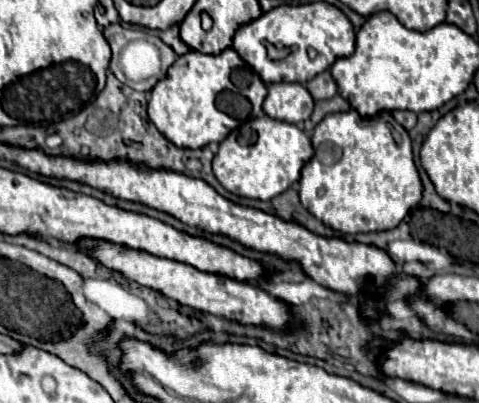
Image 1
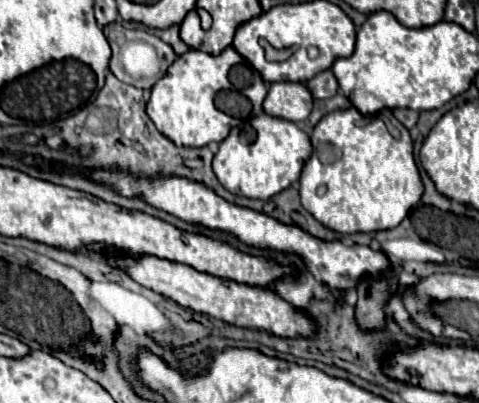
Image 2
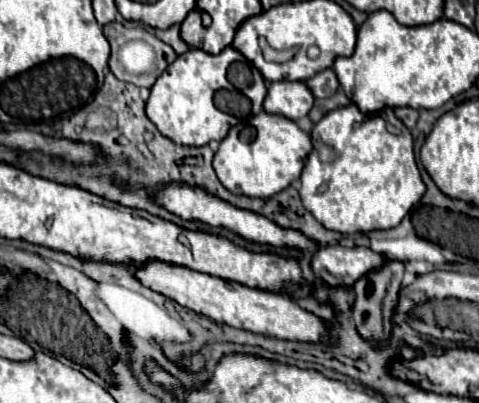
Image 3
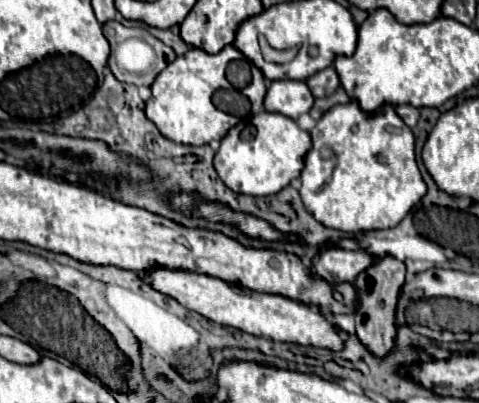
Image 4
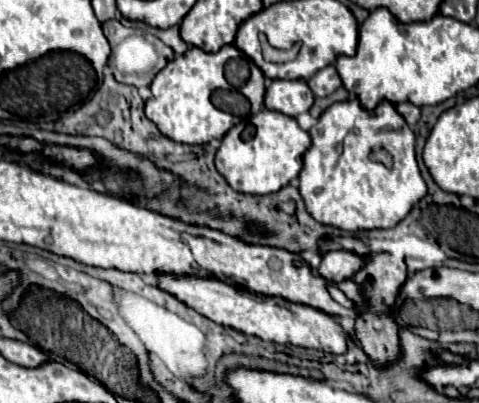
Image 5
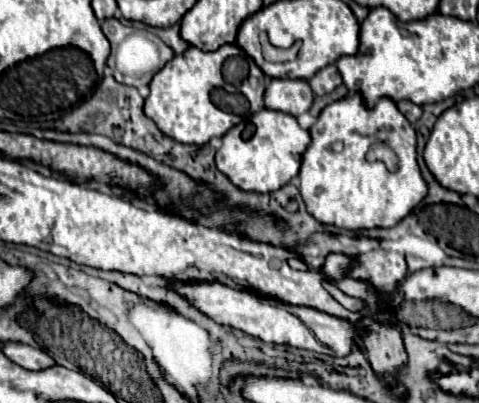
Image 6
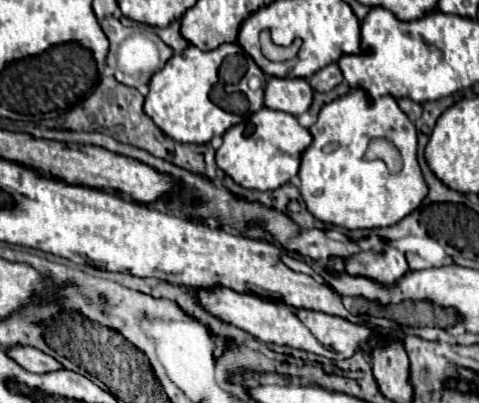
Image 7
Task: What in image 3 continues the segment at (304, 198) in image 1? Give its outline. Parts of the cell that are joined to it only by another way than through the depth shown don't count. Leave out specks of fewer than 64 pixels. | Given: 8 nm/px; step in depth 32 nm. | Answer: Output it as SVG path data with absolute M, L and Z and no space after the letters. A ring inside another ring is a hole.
M354 104L336 108L312 128L312 146L314 150L310 152L300 176L300 198L304 208L308 208L308 212L312 212L312 216L328 230L352 234L394 228L424 194L424 182L412 152L410 130L400 124L390 108L382 108L374 114L362 114ZM358 168L364 170L366 176L358 176Z

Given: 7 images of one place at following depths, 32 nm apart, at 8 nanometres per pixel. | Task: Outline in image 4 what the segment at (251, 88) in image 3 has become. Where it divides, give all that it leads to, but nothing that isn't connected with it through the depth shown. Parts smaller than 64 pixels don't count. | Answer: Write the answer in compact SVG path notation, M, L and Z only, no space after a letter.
M252 66L252 80L243 90L242 93L251 102L252 114L258 114L262 110L262 100L266 94L265 77L258 68Z

